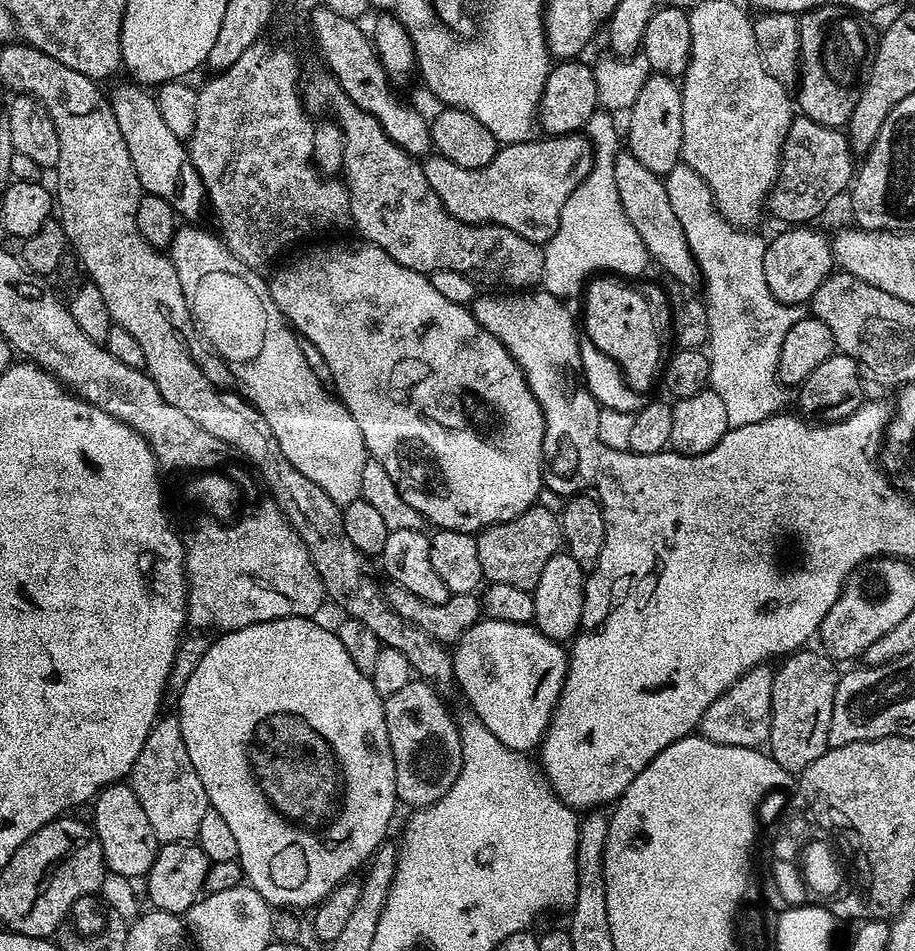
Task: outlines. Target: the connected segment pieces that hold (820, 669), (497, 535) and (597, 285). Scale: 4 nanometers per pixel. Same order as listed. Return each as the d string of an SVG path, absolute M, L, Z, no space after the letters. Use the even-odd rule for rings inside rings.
M797 650L772 673L772 717L767 751L782 766L782 770L799 774L827 752L830 734L830 714L834 714L834 690L841 673L836 672L837 661L831 655Z
M530 507L510 522L492 524L475 533L478 563L482 565L485 581L502 586L518 586L518 590L527 592L538 586L538 578L542 578L546 562L550 562L550 558L554 558L554 554L562 548L559 515L540 507Z
M596 278L587 285L583 300L582 328L586 336L598 350L602 350L618 364L626 382L633 390L643 394L650 393L652 383L655 380L657 383L662 372L662 356L660 360L662 339L654 332L649 307L643 302L641 295L631 283L621 282L616 278Z

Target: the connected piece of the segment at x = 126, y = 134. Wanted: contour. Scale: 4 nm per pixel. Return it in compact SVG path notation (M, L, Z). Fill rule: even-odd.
M135 82L127 83L118 85L110 92L110 99L114 118L118 121L118 130L122 130L126 150L130 150L130 162L134 162L134 174L138 174L141 189L149 196L170 202L181 221L199 221L196 219L200 211L206 208L206 193L202 178L188 156L185 141L179 140L166 127L166 121L162 119L156 105L155 95L147 87Z

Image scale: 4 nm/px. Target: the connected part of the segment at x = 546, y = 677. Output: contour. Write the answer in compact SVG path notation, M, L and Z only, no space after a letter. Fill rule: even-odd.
M481 618L462 638L457 640L451 653L452 673L459 691L464 694L467 707L482 718L486 730L502 742L502 746L514 752L531 753L544 739L556 704L560 700L560 692L564 688L564 679L568 673L568 652L563 643L546 638L532 624L515 624L514 622L498 622Z

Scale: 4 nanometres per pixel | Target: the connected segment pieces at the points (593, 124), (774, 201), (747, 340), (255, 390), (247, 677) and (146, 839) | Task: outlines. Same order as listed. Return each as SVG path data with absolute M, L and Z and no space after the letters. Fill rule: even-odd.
M600 110L588 124L586 135L592 141L594 149L592 169L587 178L576 187L574 194L566 198L566 206L562 206L560 211L558 230L548 239L548 243L543 245L542 288L551 296L579 297L586 281L593 274L619 274L624 278L632 278L628 276L638 275L650 264L650 257L642 238L638 238L638 230L634 230L630 218L622 210L618 186L614 186L614 158L618 145L616 124L612 120L615 119L609 113Z
M797 115L786 134L784 155L776 185L766 201L767 211L772 211L788 226L804 226L828 208L828 203L847 189L854 179L854 153L847 135L839 128L822 126L809 116Z
M679 163L666 173L666 183L670 202L674 206L674 214L678 214L678 222L682 222L682 230L688 239L690 250L696 256L700 266L700 274L704 284L702 299L708 306L708 343L706 351L710 362L711 391L722 398L726 406L726 418L729 428L750 426L754 422L762 422L766 418L777 415L784 404L785 385L780 383L778 360L782 358L782 342L794 322L803 320L806 312L803 307L783 304L770 294L770 286L766 286L766 270L762 270L764 261L765 237L747 236L743 227L734 225L725 218L716 207L712 191L706 182L689 164Z
M200 226L177 227L170 255L201 337L228 365L244 395L266 418L282 454L290 458L290 466L322 486L336 504L361 499L362 468L369 454L354 414L310 370L306 354L298 350L297 333L270 298L268 280L243 264L219 235L211 236L196 227Z
M291 616L217 635L217 640L209 643L206 654L202 654L202 662L198 662L194 674L186 678L186 686L178 692L182 742L186 742L186 751L190 754L190 762L194 762L194 770L198 770L198 778L202 778L211 811L222 814L222 822L228 823L234 833L244 880L268 905L280 910L315 909L343 881L356 874L352 872L359 873L385 843L387 836L384 835L392 824L392 815L398 805L394 754L390 750L390 734L386 734L385 697L374 690L372 677L358 670L335 631L316 622L307 616Z
M124 782L109 784L95 797L91 808L90 823L102 846L107 871L127 878L147 877L161 841L157 840L154 826L150 826L150 818L146 818L146 810L142 810L142 802L138 802L131 786Z

